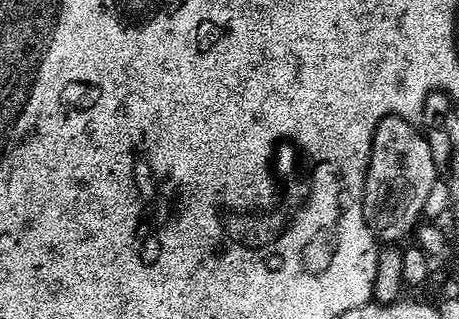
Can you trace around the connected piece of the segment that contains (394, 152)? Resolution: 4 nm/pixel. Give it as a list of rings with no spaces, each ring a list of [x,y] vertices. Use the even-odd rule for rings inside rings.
[[[388,118],[379,124],[373,137],[373,151],[369,157],[369,171],[365,177],[365,219],[373,230],[373,237],[385,244],[401,244],[404,238],[418,229],[425,218],[427,199],[431,197],[431,188],[439,181],[437,174],[438,155],[429,146],[428,137],[417,131],[414,123],[405,118]]]

